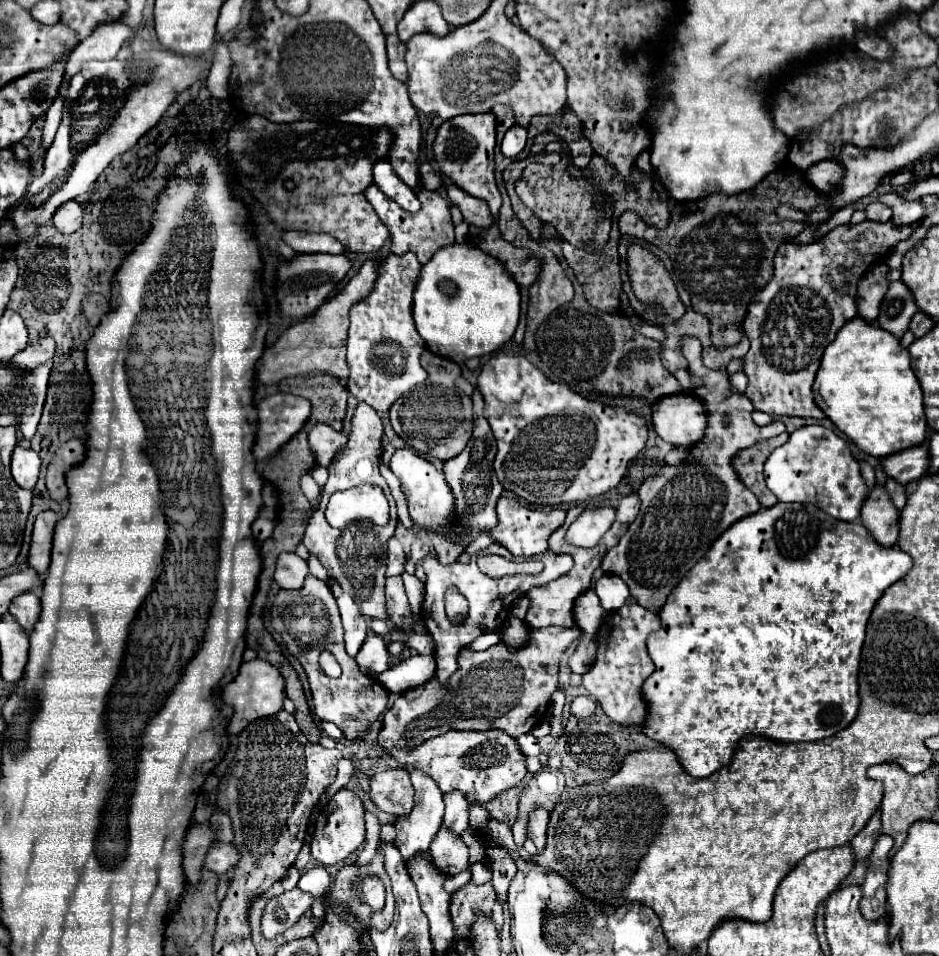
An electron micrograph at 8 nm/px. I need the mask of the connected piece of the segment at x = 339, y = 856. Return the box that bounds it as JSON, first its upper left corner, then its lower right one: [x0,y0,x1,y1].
[311,788,365,866]

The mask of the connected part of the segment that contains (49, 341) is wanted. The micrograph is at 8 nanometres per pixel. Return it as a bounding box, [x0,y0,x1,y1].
[13,334,55,370]

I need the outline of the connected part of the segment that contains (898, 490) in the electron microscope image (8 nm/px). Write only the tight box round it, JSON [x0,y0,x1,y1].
[885,480,905,510]

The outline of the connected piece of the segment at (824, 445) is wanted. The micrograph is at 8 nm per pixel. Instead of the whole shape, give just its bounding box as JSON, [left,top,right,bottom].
[765,426,867,522]

